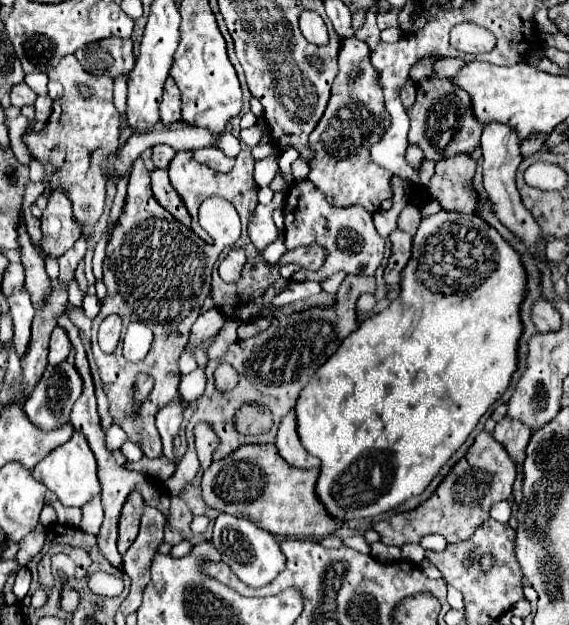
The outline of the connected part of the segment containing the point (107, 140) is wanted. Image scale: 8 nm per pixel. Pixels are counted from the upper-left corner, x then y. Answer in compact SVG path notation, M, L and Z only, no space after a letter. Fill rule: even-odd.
M74 54L64 56L60 60L60 64L56 68L52 68L48 72L50 80L56 80L64 86L64 94L54 100L52 104L52 114L48 118L48 122L44 124L44 128L40 132L32 132L32 134L24 134L22 140L28 146L28 150L32 152L32 158L40 160L44 164L44 192L54 192L56 188L60 188L72 202L73 217L81 226L82 235L86 238L92 234L96 222L104 211L104 194L106 194L106 174L104 174L104 162L108 162L108 158L118 150L118 126L120 126L120 116L118 110L114 106L114 98L112 98L112 78L110 76L92 76L88 74L78 60L74 58ZM82 78L84 82L94 82L94 98L92 100L84 100L82 96L78 96L76 90L76 80Z

